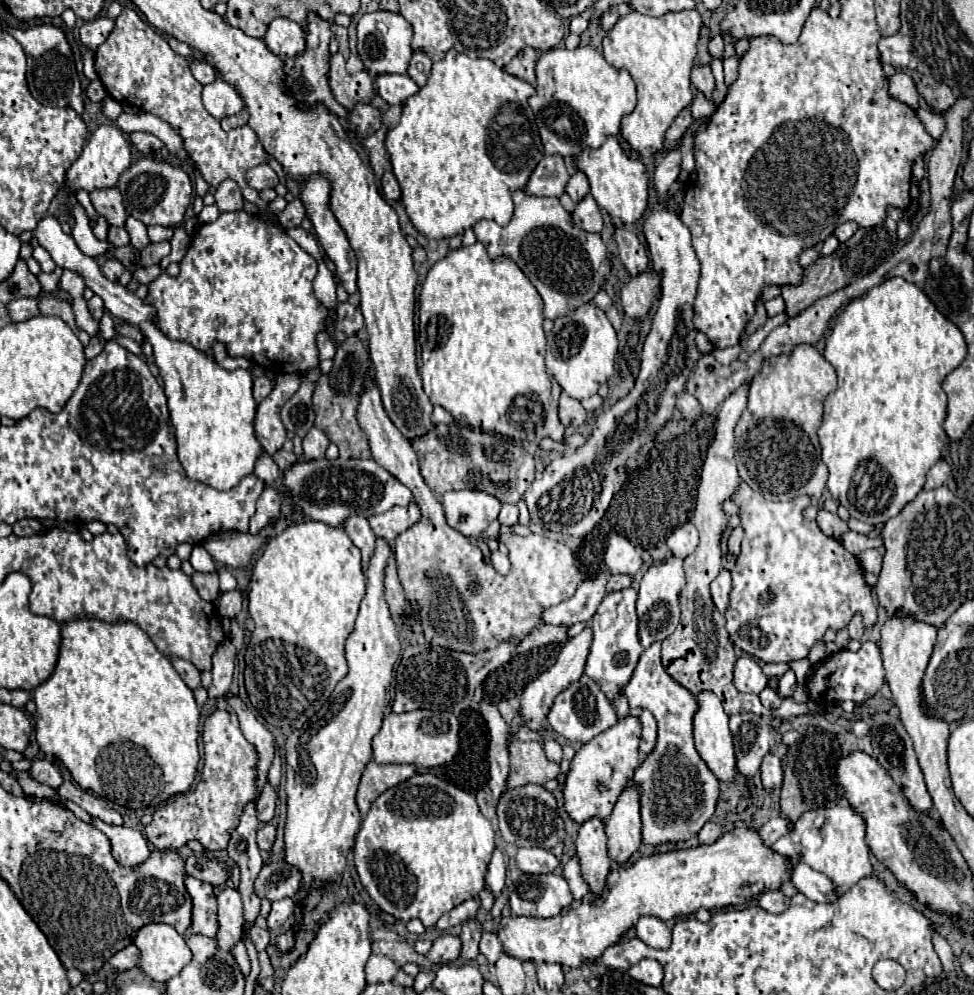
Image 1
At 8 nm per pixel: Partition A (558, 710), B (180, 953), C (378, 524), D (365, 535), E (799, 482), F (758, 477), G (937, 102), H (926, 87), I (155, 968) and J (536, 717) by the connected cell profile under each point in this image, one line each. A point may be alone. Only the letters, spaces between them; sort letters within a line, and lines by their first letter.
A
B I
C
D
E F
G H
J

